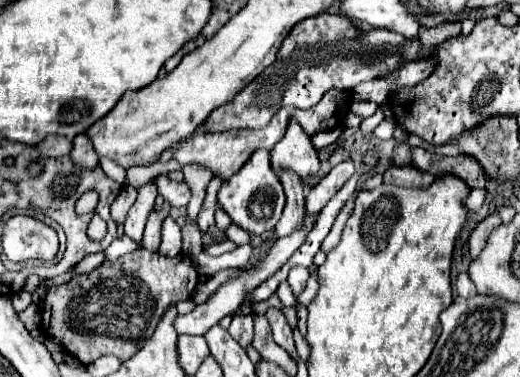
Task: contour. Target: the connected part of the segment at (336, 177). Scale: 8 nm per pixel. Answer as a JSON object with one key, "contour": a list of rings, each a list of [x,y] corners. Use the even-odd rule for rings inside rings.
{"contour":[[[342,161],[338,163],[318,185],[314,185],[306,197],[306,211],[312,215],[318,215],[322,207],[342,189],[342,185],[354,175],[354,165],[352,161]]]}

